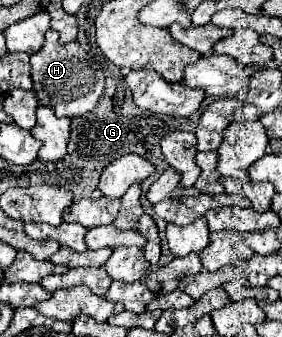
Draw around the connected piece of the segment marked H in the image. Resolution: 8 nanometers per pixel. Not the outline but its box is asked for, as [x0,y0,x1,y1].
[31,30,105,118]

